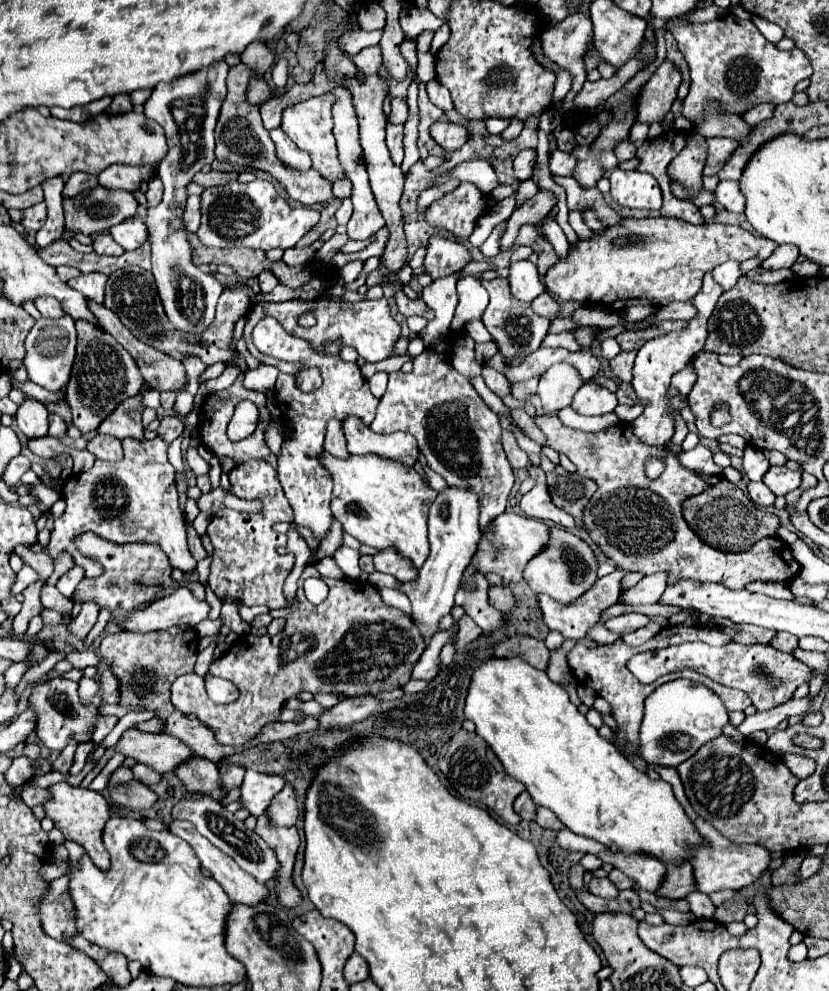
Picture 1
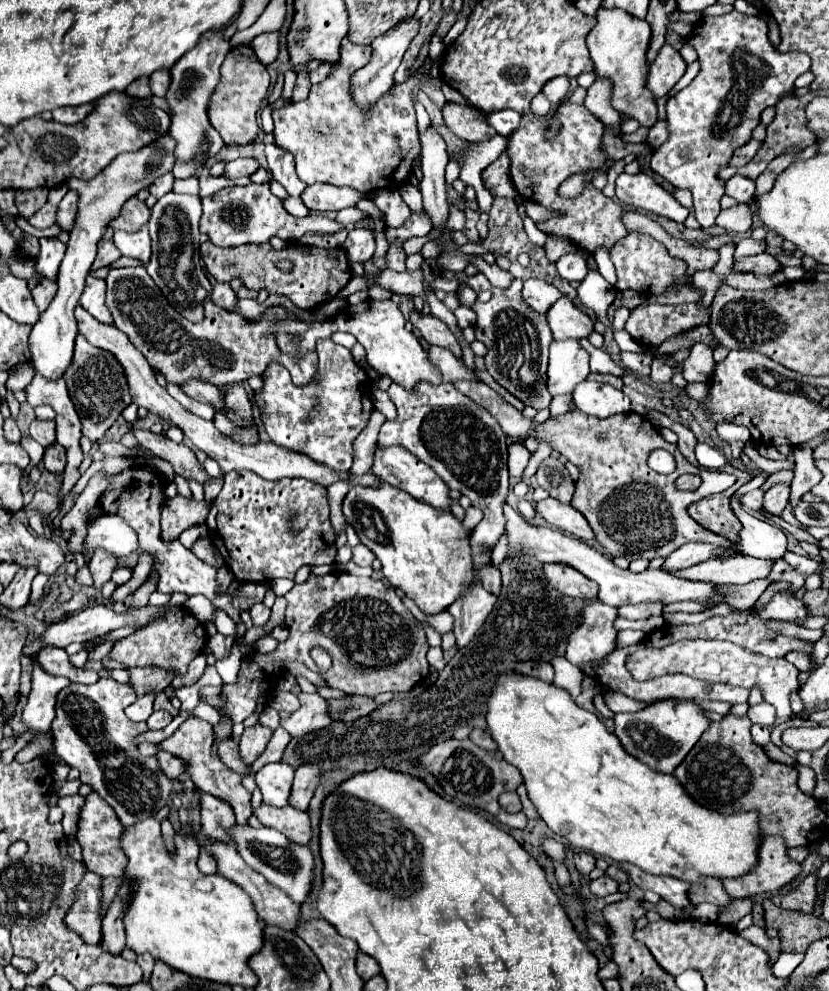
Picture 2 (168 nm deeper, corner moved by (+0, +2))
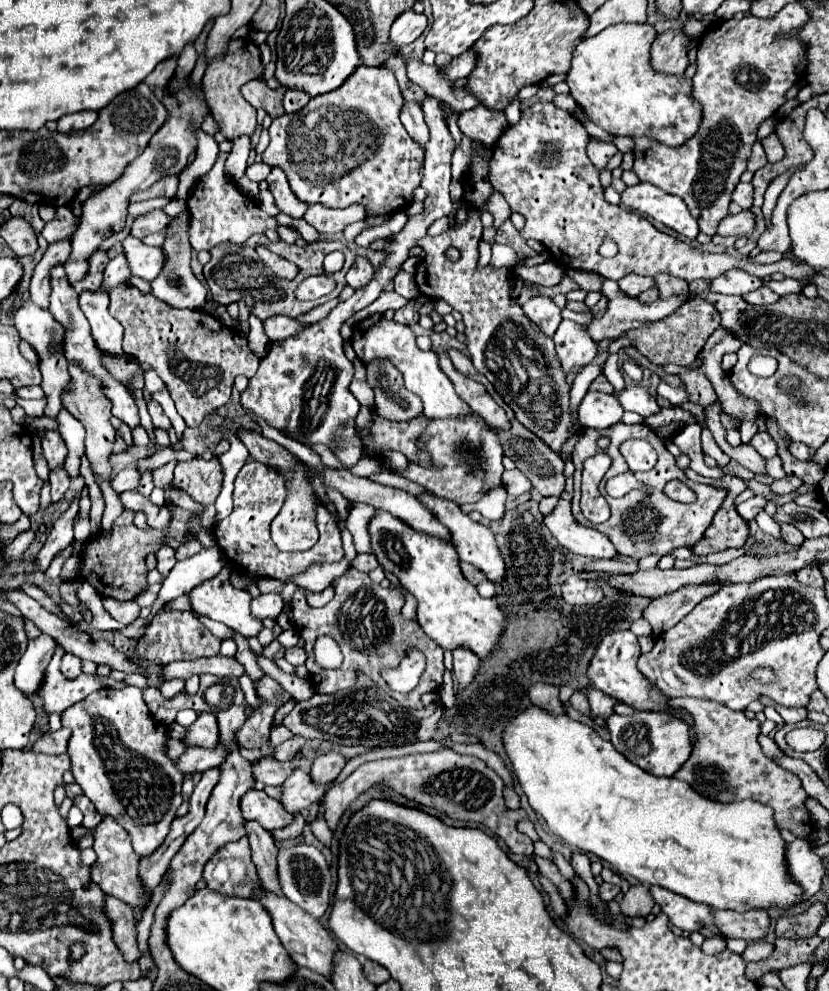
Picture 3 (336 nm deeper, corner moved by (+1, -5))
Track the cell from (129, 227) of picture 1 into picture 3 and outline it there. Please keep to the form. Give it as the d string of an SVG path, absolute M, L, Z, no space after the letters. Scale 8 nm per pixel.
M128 236L122 242L122 252L126 252L126 260L130 264L130 272L134 276L140 276L148 282L152 282L162 266L164 266L164 254L160 248L154 246L146 246L142 240Z

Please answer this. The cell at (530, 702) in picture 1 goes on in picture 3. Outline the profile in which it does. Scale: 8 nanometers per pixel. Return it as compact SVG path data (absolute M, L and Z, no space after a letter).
M534 704L510 720L506 732L502 732L502 744L530 806L546 820L548 830L572 850L594 854L612 864L618 874L632 876L642 884L662 886L712 908L730 908L736 912L750 908L788 910L798 902L802 888L786 872L784 842L770 806L754 800L734 804L704 800L682 780L650 776L650 772L626 760L612 742L602 740L594 728L566 714L554 716Z

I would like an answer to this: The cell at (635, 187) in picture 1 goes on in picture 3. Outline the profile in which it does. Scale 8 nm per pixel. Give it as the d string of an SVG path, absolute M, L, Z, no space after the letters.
M640 182L636 186L626 188L622 192L620 204L624 208L632 208L652 216L656 222L662 222L664 226L676 230L678 234L684 234L686 238L698 236L698 224L688 212L684 200L678 196L666 194L652 184Z

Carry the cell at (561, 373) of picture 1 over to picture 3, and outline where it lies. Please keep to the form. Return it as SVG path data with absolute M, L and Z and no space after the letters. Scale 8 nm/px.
M564 320L554 334L556 352L562 364L562 372L568 376L572 370L582 370L596 356L596 342L582 332L582 326L570 320Z

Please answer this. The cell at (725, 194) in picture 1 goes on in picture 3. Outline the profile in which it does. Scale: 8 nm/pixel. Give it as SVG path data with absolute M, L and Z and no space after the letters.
M738 184L734 194L732 194L732 200L740 206L740 208L750 208L752 206L752 184Z

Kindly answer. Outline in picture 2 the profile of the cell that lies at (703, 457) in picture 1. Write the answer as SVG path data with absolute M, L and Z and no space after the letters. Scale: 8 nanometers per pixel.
M697 443L695 453L697 453L699 465L705 467L705 469L723 469L723 465L725 465L723 455L715 447L711 447L707 443Z

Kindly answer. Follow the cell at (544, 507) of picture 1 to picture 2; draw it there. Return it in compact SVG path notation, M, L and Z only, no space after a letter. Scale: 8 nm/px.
M547 497L547 499L537 503L537 513L541 513L543 519L551 527L561 529L561 531L565 531L569 535L575 535L581 541L595 539L595 533L589 527L589 523L585 521L585 517L577 509L573 509L571 505L563 505L557 499Z

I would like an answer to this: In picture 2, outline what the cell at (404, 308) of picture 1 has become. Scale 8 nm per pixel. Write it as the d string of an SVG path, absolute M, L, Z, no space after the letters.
M413 313L411 323L421 331L423 339L429 345L437 345L437 347L443 347L443 349L449 349L449 351L453 351L453 345L457 345L457 341L455 341L453 333L449 331L449 327L433 315Z

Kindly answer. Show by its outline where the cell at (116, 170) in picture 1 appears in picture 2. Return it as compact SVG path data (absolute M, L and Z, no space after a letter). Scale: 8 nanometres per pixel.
M165 133L157 141L141 147L139 151L133 153L121 153L115 157L115 161L103 169L99 175L95 175L89 181L67 181L69 189L73 189L79 195L79 211L77 211L77 221L69 233L69 243L67 243L67 253L61 261L59 267L59 277L57 277L57 295L51 301L49 309L41 313L41 319L37 325L31 329L29 337L29 349L31 349L31 363L33 367L45 377L45 379L61 379L67 365L71 363L73 357L73 343L77 337L77 321L75 321L75 307L79 303L79 297L85 287L85 277L95 261L97 255L97 243L105 235L109 223L119 217L123 203L133 197L139 189L149 187L157 177L163 173L171 171L175 165L175 139Z

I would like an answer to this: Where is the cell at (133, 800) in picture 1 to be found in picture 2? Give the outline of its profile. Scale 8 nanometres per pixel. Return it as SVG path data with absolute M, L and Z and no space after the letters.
M99 679L95 685L79 685L73 683L71 687L63 689L63 693L59 693L59 701L57 701L57 715L51 727L53 739L55 739L55 755L67 763L69 767L79 769L81 773L81 783L87 783L93 787L95 793L99 793L117 813L119 821L125 827L131 827L143 819L153 817L161 807L165 807L169 803L169 795L173 791L173 779L169 779L161 767L157 757L143 757L137 751L137 743L135 739L141 733L147 733L149 727L147 723L133 723L127 719L125 715L125 707L131 705L137 699L135 689L131 685L121 685L115 679Z

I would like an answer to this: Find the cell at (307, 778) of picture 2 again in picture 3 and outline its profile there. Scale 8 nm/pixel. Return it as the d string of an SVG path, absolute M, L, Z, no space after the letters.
M330 752L330 754L318 756L314 760L314 764L312 764L310 778L314 780L314 784L330 784L340 774L344 764L346 764L346 760L340 754L332 754Z

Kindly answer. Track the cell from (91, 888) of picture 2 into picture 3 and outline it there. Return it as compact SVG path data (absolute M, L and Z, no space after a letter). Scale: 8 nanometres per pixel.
M104 896L104 914L112 922L112 936L124 960L138 960L140 950L136 946L136 924L132 916L132 906L114 896Z

